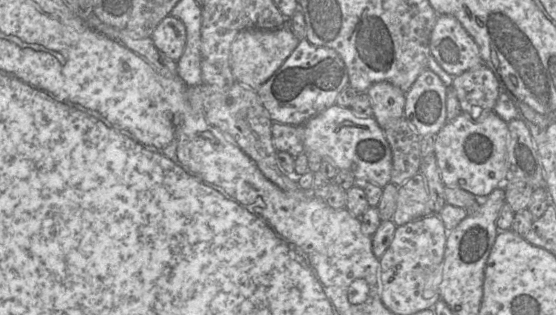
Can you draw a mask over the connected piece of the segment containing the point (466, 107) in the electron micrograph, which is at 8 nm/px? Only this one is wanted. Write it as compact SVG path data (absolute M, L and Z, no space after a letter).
M485 64L454 76L455 90L462 112L471 119L483 119L494 111L501 92L498 79Z

